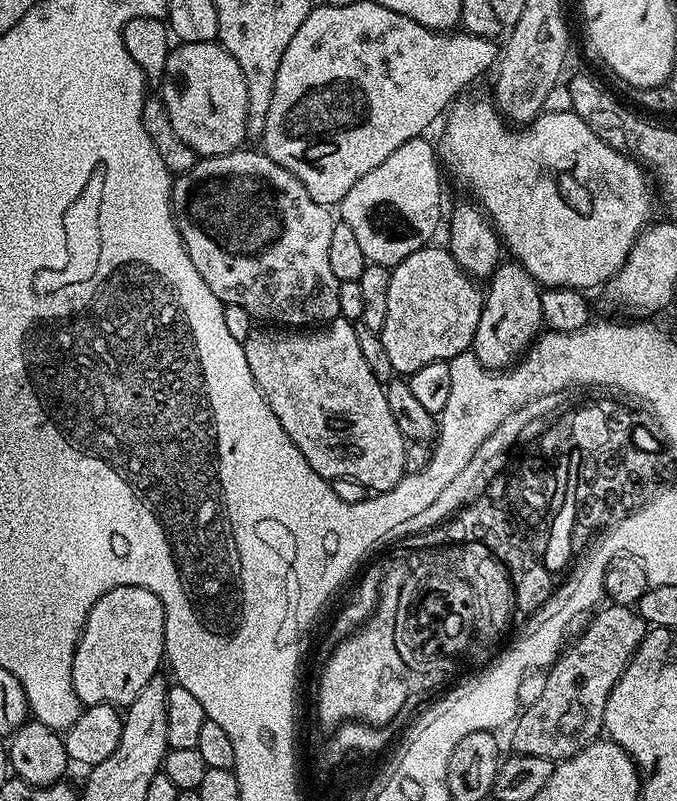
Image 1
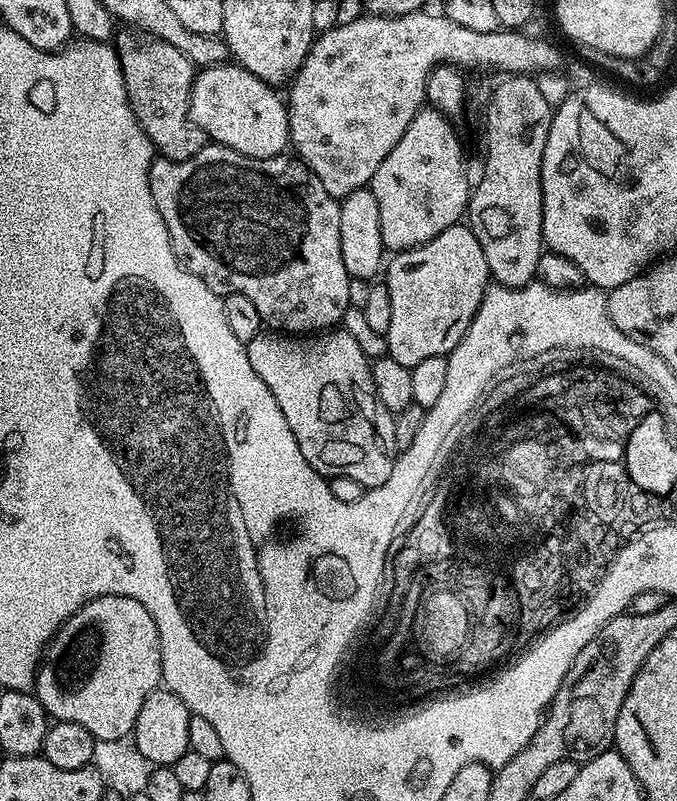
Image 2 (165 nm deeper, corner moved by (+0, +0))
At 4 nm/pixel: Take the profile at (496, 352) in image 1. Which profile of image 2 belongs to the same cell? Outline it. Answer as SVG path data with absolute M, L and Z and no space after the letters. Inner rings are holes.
M512 74L497 86L492 94L492 101L488 104L488 149L484 152L484 173L480 176L480 181L475 181L468 197L468 211L466 213L467 227L472 229L472 233L478 238L482 250L486 254L486 266L489 277L501 288L522 288L525 284L533 283L538 266L538 258L541 252L545 251L546 245L542 234L542 154L546 150L546 138L550 134L550 122L554 108L542 98L542 90L538 90L535 79L528 74Z

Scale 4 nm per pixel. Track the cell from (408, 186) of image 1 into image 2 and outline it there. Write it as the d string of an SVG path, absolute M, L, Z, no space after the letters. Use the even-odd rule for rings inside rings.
M431 106L420 109L420 113L406 126L406 134L386 154L382 166L374 170L371 182L374 199L378 202L378 222L382 226L382 242L389 253L405 252L411 248L422 246L442 230L461 223L462 217L468 211L468 197L470 195L470 180L468 184L468 164L464 161L464 144L455 132L453 121L436 112Z

